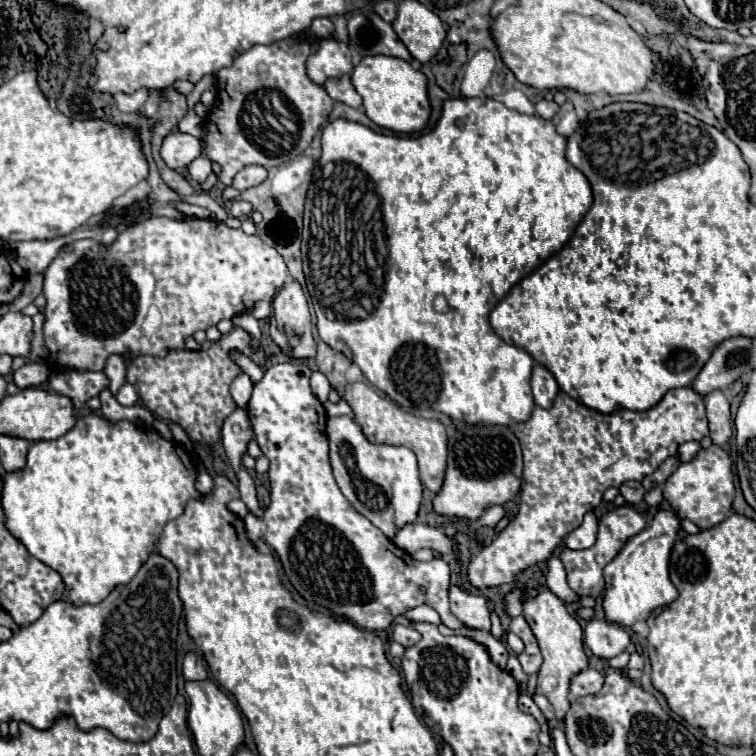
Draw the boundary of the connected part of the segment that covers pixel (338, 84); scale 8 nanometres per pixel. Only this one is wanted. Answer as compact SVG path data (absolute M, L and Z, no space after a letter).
M344 75L344 77L338 77L338 79L330 79L326 83L326 93L336 99L336 101L342 101L344 105L348 107L362 107L362 97L356 93L352 81L350 81L350 75Z

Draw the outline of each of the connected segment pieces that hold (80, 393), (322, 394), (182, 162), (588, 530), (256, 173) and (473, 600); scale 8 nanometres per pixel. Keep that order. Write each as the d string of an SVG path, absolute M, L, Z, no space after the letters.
M56 371L50 375L48 389L52 393L72 399L74 409L82 409L88 399L98 397L100 391L108 387L108 377L104 373L78 373L78 371Z
M316 371L316 373L312 373L312 383L310 383L310 387L312 387L312 391L314 391L314 395L322 401L322 403L326 403L328 401L328 393L330 393L330 383L328 383L328 379L320 373L320 371Z
M172 133L162 143L162 159L170 169L186 169L196 157L202 155L202 145L188 133Z
M590 511L584 515L584 521L578 529L574 529L566 539L564 539L564 547L578 551L578 549L588 549L596 543L596 531L598 531L598 521L596 515Z
M248 165L232 179L232 187L238 189L238 191L246 191L246 189L250 189L254 185L260 185L266 177L268 177L268 171L264 167Z
M454 585L450 587L450 609L466 627L490 631L490 609L482 595Z

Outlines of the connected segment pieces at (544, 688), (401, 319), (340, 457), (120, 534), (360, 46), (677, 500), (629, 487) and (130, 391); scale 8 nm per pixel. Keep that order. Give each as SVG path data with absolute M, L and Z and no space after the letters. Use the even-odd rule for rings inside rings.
M548 587L540 589L536 599L524 603L522 615L528 621L532 633L536 635L542 657L544 657L544 663L538 671L538 693L544 695L552 703L556 721L562 723L562 719L570 707L568 691L570 691L572 675L578 675L580 671L584 671L584 667L588 667L588 657L584 653L584 643L582 643L582 627L578 625L576 617L572 617L566 611L564 601L560 597L556 597Z
M490 97L444 101L438 125L430 133L420 137L380 135L360 123L352 123L346 119L328 123L322 131L322 157L314 169L314 179L306 197L302 237L306 287L318 317L320 339L332 349L344 353L352 363L356 363L366 375L366 379L384 395L388 395L390 401L398 403L404 411L412 411L414 407L432 407L438 413L444 413L456 421L464 421L470 425L510 425L512 421L526 421L534 409L534 397L530 389L534 359L524 349L516 345L506 345L494 333L488 319L490 311L500 303L500 299L508 295L508 291L520 279L524 279L524 275L536 271L544 261L548 261L556 251L560 251L560 247L564 247L564 243L580 225L580 219L584 219L584 215L588 213L588 207L592 207L590 183L576 167L572 167L566 161L564 151L566 139L556 133L552 121L546 121L536 115L522 115ZM436 295L444 295L448 299L448 313L434 311L432 301Z
M330 417L326 435L330 441L334 479L358 513L370 519L386 537L394 537L398 529L416 521L422 501L422 483L418 479L416 455L408 447L372 445L352 417Z
M86 415L66 435L30 445L26 467L4 475L2 505L10 533L26 545L32 557L62 577L68 601L80 607L104 601L116 585L128 585L136 577L164 525L180 517L190 499L202 497L194 483L194 459L178 443L160 437L154 427L138 427L130 421L108 423L100 415Z
M354 13L348 19L348 45L360 57L388 55L412 61L412 55L408 55L408 49L400 43L392 25L374 13Z
M710 445L710 449L700 449L690 463L682 463L664 485L664 499L668 507L678 515L696 523L700 529L710 529L724 521L732 513L734 499L734 475L732 461L724 449Z
M628 481L628 483L622 483L620 485L620 493L622 497L630 503L630 505L636 505L642 501L644 497L644 487L640 481Z
M126 383L124 387L121 387L116 399L124 406L136 405L138 403L138 395L136 395L136 391L134 391L134 387L130 383Z

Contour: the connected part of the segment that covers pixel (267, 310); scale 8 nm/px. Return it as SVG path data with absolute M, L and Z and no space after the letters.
M266 301L256 303L256 305L252 307L252 311L250 311L250 315L252 315L252 317L256 317L256 319L268 319L268 317L270 317L270 313L272 313L272 305L270 305L270 303L266 303Z

